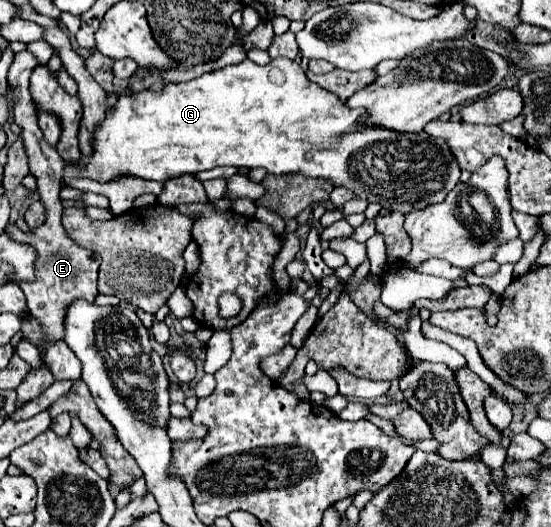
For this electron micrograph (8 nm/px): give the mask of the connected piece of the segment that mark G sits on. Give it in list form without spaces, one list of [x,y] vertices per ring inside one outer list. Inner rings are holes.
[[[276,57],[272,59],[268,65],[256,65],[250,63],[248,59],[244,59],[242,63],[236,65],[228,65],[224,69],[200,75],[192,81],[186,83],[170,83],[164,85],[162,91],[154,93],[154,91],[140,91],[140,95],[122,95],[118,97],[118,103],[114,107],[112,113],[106,115],[106,119],[98,125],[96,133],[94,133],[94,141],[92,141],[92,149],[94,153],[90,157],[80,157],[80,167],[84,167],[82,177],[88,179],[96,179],[96,181],[110,181],[116,179],[118,175],[134,175],[134,177],[142,177],[142,179],[152,179],[152,181],[166,181],[168,177],[180,177],[186,173],[200,173],[206,169],[214,169],[218,165],[234,165],[234,167],[248,167],[248,169],[256,169],[262,167],[272,175],[288,175],[288,173],[300,173],[304,177],[322,177],[324,181],[332,183],[334,187],[346,187],[354,193],[356,199],[364,199],[368,203],[378,203],[384,209],[390,211],[400,211],[400,213],[408,213],[408,211],[416,211],[420,207],[428,207],[434,203],[440,203],[446,199],[448,191],[452,191],[452,187],[456,187],[458,179],[460,179],[460,167],[456,163],[456,157],[452,155],[448,143],[444,143],[444,139],[432,139],[428,133],[398,133],[398,131],[388,131],[384,127],[372,127],[362,123],[362,117],[366,117],[366,111],[356,111],[350,109],[342,99],[336,99],[336,95],[332,95],[332,91],[324,91],[324,87],[316,87],[316,83],[312,83],[304,69],[296,63],[290,61],[288,57]]]

